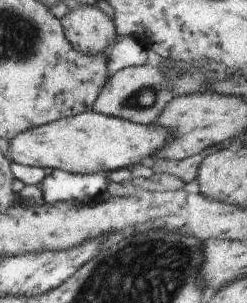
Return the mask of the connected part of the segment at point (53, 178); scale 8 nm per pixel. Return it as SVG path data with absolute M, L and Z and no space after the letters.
M65 170L49 171L47 178L43 180L40 188L44 200L49 204L57 202L88 202L91 198L100 198L107 194L110 180L105 172L97 174L69 174Z

